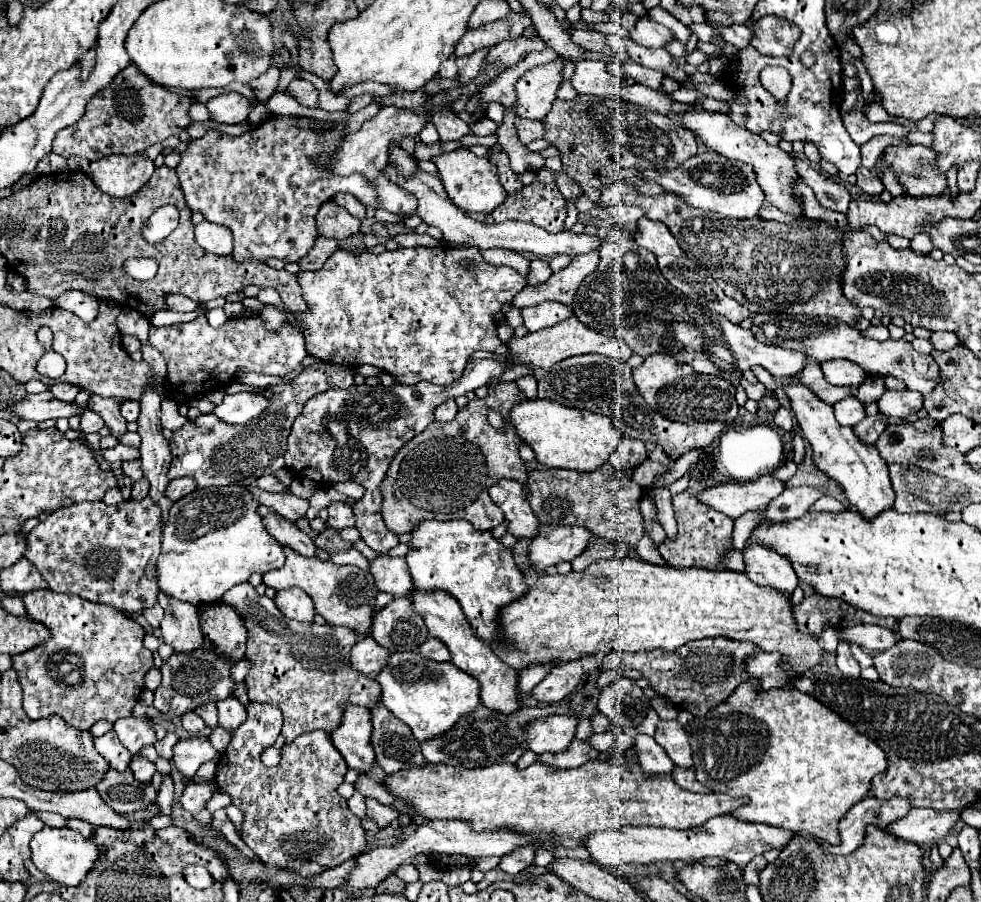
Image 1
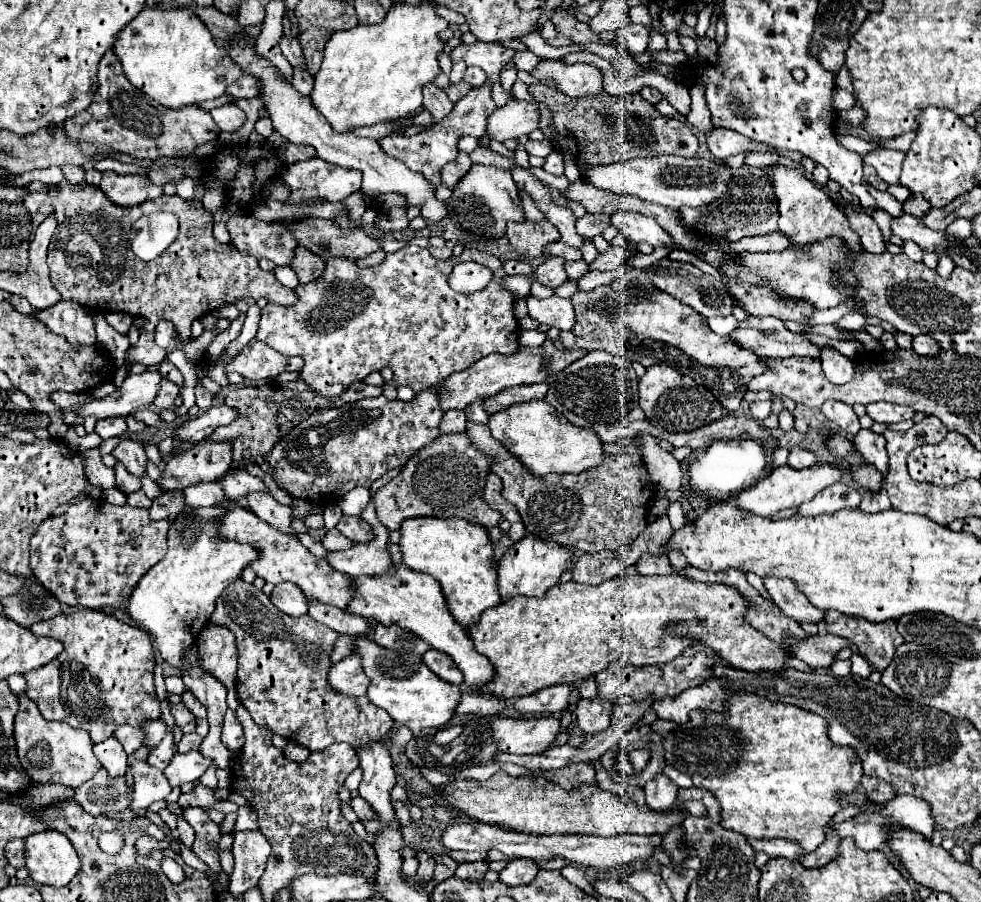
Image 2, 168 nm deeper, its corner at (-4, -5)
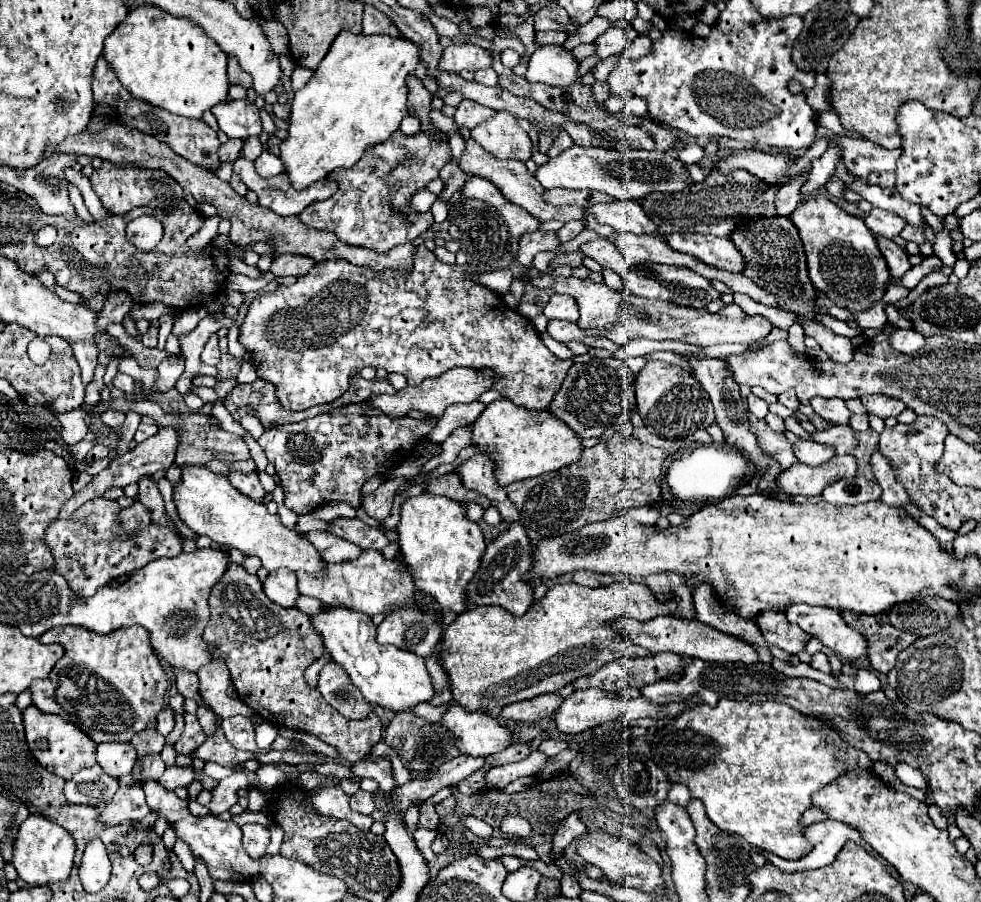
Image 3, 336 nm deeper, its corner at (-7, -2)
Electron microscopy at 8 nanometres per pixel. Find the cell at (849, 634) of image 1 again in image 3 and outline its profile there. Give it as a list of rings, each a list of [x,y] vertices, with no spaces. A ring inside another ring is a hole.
[[[767,610],[765,614],[757,614],[755,624],[759,626],[763,638],[789,652],[789,654],[797,654],[805,648],[805,644],[809,642],[809,634],[805,634],[799,626],[793,626],[791,622],[787,622],[783,612],[775,612],[775,610]]]

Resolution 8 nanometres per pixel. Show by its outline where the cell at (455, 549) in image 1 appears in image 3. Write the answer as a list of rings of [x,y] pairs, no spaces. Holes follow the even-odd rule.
[[[423,492],[419,496],[409,496],[401,504],[397,534],[399,534],[399,548],[403,554],[403,562],[411,568],[415,586],[421,592],[431,594],[441,608],[449,608],[455,614],[461,614],[463,610],[467,610],[465,594],[463,594],[465,582],[469,582],[469,578],[473,578],[473,570],[477,570],[477,566],[481,564],[481,552],[485,552],[487,544],[485,544],[479,524],[465,516],[465,508],[451,498],[429,494],[429,492]]]

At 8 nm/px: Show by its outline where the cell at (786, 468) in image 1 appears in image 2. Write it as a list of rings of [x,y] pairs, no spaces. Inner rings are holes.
[[[794,447],[790,451],[790,457],[788,457],[788,465],[792,469],[806,469],[806,467],[812,467],[816,463],[816,455],[812,455],[810,451],[806,449],[800,449],[800,447]]]

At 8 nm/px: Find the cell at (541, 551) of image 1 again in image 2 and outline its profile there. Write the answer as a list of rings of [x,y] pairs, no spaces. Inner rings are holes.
[[[526,535],[522,541],[518,541],[496,565],[498,569],[498,587],[502,593],[502,599],[510,599],[516,595],[534,595],[542,597],[544,591],[552,585],[560,583],[562,571],[568,569],[568,565],[574,559],[574,551],[558,545],[554,541],[542,541],[534,535]]]

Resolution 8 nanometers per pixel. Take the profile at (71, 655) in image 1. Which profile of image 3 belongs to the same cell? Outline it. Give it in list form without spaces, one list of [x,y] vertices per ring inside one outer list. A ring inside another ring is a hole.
[[[63,626],[45,632],[39,640],[61,644],[65,654],[45,680],[37,680],[29,688],[35,708],[73,722],[97,744],[129,742],[137,732],[155,728],[157,714],[165,706],[169,680],[145,628],[133,626],[101,636],[81,626]]]

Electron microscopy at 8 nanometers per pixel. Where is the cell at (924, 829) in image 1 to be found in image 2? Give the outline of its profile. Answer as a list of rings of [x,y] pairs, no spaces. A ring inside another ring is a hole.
[[[894,797],[876,813],[858,813],[850,821],[830,825],[828,831],[836,831],[840,837],[854,837],[856,845],[860,849],[872,851],[872,849],[884,849],[888,845],[890,833],[894,829],[910,829],[910,831],[920,833],[922,837],[930,839],[932,837],[932,817],[930,817],[930,807],[926,807],[926,801],[920,801],[916,797]]]

